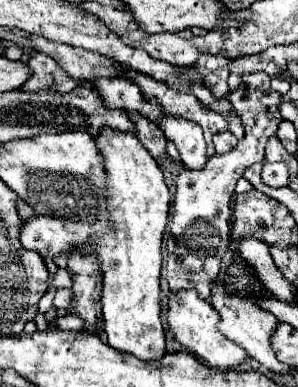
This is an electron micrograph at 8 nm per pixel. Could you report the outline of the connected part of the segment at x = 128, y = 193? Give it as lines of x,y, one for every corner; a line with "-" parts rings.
106,131
106,135
100,135
96,139
96,143
100,151
104,153
104,163
106,163
108,213
110,213
110,219
118,225
118,229
112,231
104,219
100,219
96,225
82,225
82,223
62,223
60,219
46,219
44,215
38,215
24,223
20,241
26,249
40,253
44,259
66,255
70,251
94,253
98,257
98,263
102,265
102,277
104,277
102,319
104,319
104,333
108,343
114,349
130,353
142,361
160,359
166,353
164,327
160,319
160,267
162,267
162,235
168,221
170,193
158,163
142,147
142,143
138,143
136,135

